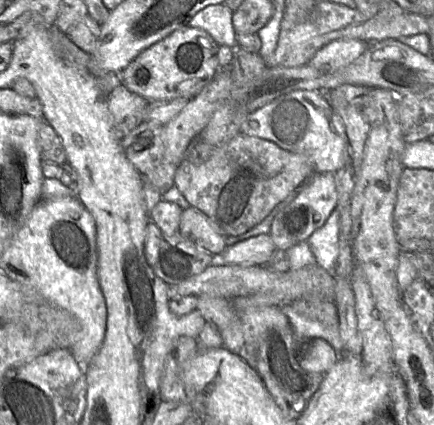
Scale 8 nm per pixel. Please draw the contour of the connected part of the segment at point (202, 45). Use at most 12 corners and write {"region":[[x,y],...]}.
{"region":[[182,26],[119,74],[150,101],[193,99],[219,44]]}

